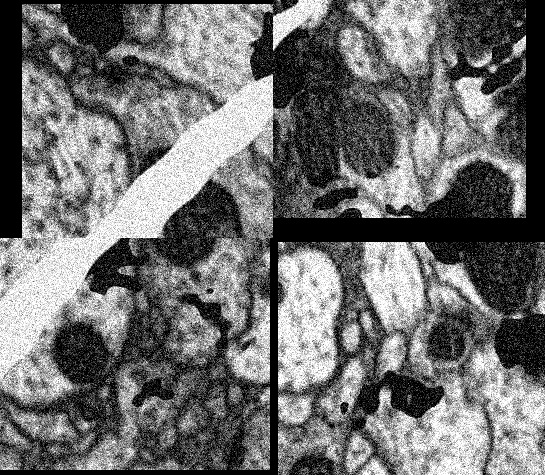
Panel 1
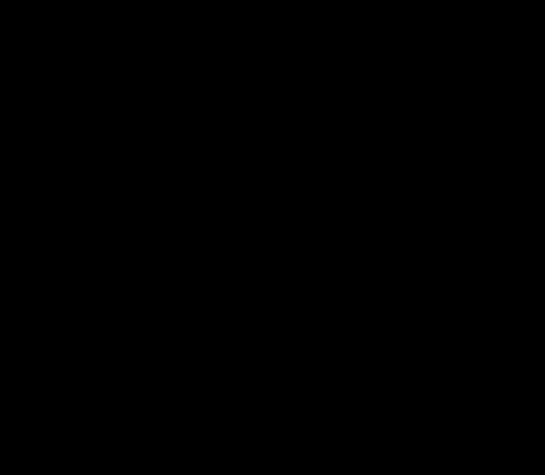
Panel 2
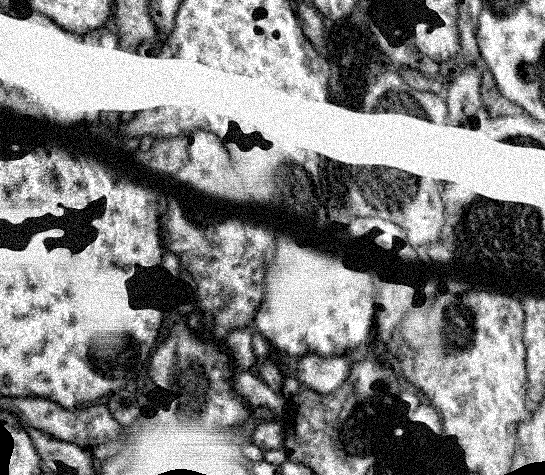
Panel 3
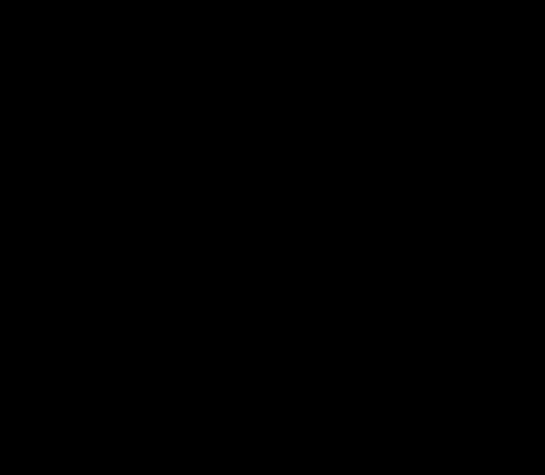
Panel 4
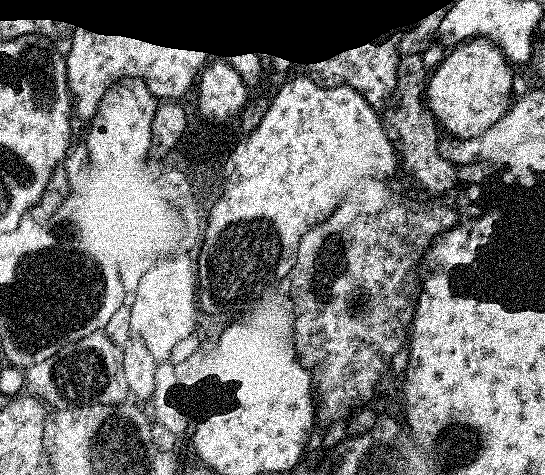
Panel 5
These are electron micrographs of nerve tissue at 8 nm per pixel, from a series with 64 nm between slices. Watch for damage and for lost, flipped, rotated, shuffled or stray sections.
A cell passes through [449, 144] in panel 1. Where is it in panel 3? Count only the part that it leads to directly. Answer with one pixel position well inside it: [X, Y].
[496, 105]

